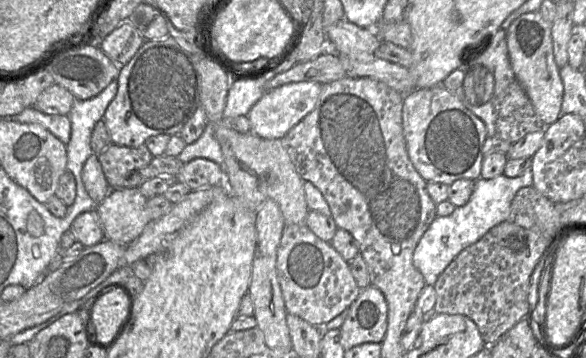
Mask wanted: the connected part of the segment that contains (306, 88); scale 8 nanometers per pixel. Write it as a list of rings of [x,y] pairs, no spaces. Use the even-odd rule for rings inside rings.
[[[314,81],[293,82],[266,91],[246,115],[251,124],[252,133],[264,139],[282,140],[292,127],[314,109],[322,85]]]

